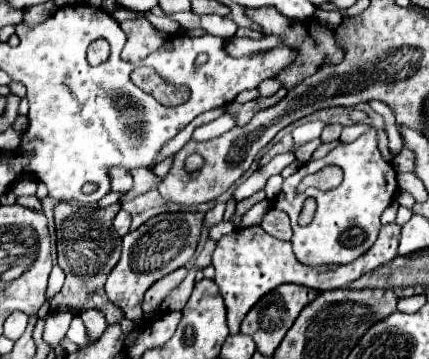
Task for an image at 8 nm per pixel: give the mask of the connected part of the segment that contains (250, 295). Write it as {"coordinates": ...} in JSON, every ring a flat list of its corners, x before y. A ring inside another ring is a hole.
{"coordinates":[[395,222,385,224,385,226,381,226,377,242,365,256,361,256,359,260,345,264,345,266,323,266,323,268,307,268,305,264,299,264,295,260,291,244,269,236,261,226,237,228,231,234,225,234,217,242,217,248,213,252,213,268,215,268,215,282,225,300,229,332,237,334,239,324,245,318,245,314,259,302,259,298,263,298,265,294,275,290,279,284,301,284,301,286,313,288,317,292,325,292,325,290,349,286,359,276,375,270,381,264,391,262,397,256,399,230,401,228]]}

